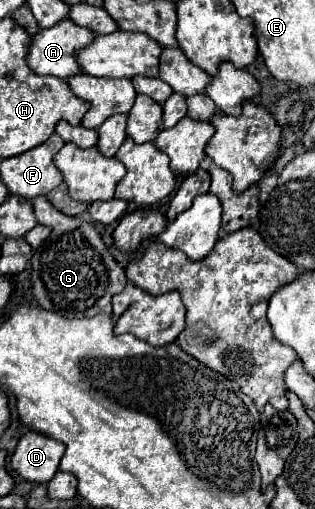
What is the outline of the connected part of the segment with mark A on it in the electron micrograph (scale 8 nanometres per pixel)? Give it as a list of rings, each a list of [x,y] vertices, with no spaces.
[[[62,20],[56,26],[48,30],[40,30],[30,44],[30,54],[28,54],[28,66],[42,76],[56,76],[56,78],[70,78],[80,72],[80,66],[76,62],[76,56],[82,48],[92,44],[94,32],[90,28],[82,28],[74,24],[72,20]]]

